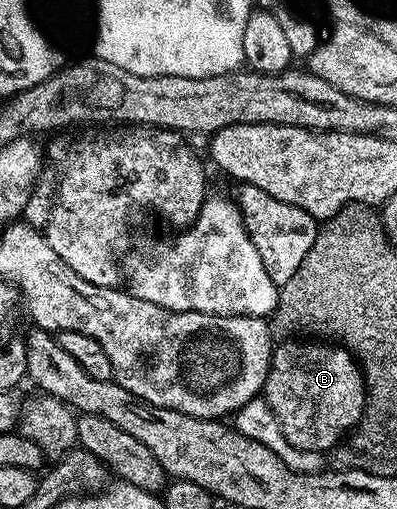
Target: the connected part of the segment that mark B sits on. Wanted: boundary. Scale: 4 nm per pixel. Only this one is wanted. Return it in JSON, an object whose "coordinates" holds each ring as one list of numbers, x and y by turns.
{"coordinates":[[299,338,284,341,274,345,262,399,279,419,281,430,293,447,306,452,330,453,363,419,367,405,363,370,345,348,327,342,304,342]]}

